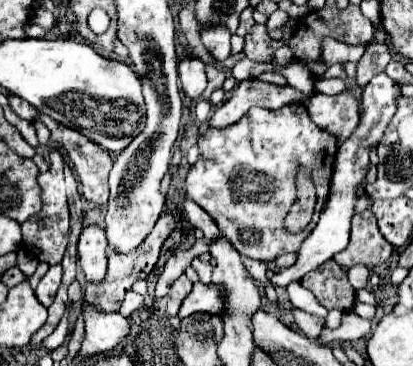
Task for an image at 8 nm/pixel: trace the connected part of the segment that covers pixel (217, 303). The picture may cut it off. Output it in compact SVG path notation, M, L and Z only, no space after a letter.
M200 280L194 282L194 288L190 296L184 300L178 316L186 318L198 312L208 312L208 314L218 314L224 316L224 296L226 288L222 284L202 284Z

